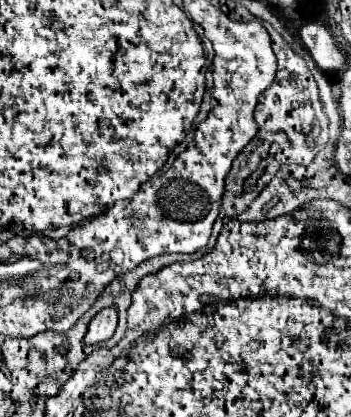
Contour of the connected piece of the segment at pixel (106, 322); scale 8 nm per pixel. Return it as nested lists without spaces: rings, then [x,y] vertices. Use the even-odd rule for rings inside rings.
[[[114,306],[100,310],[100,312],[92,318],[92,322],[90,322],[90,326],[88,326],[86,342],[96,344],[96,342],[102,342],[102,340],[110,338],[110,336],[114,334],[116,324],[118,324],[118,312],[116,312]]]

